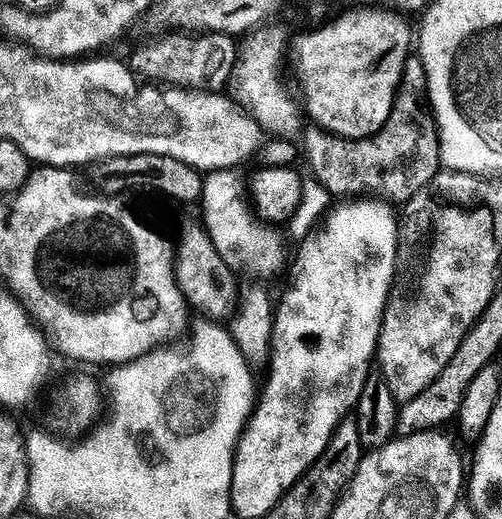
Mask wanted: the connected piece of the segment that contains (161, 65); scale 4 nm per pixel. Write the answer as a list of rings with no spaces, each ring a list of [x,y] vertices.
[[[169,32],[166,38],[158,42],[149,42],[139,47],[133,54],[131,69],[142,79],[154,78],[154,83],[166,82],[169,88],[221,92],[230,85],[233,70],[237,66],[239,49],[233,42],[236,41],[228,34]]]

